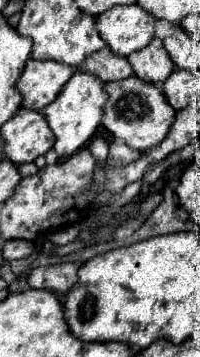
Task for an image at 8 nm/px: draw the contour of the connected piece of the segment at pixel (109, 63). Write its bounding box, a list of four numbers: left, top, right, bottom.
[79,46,133,82]

